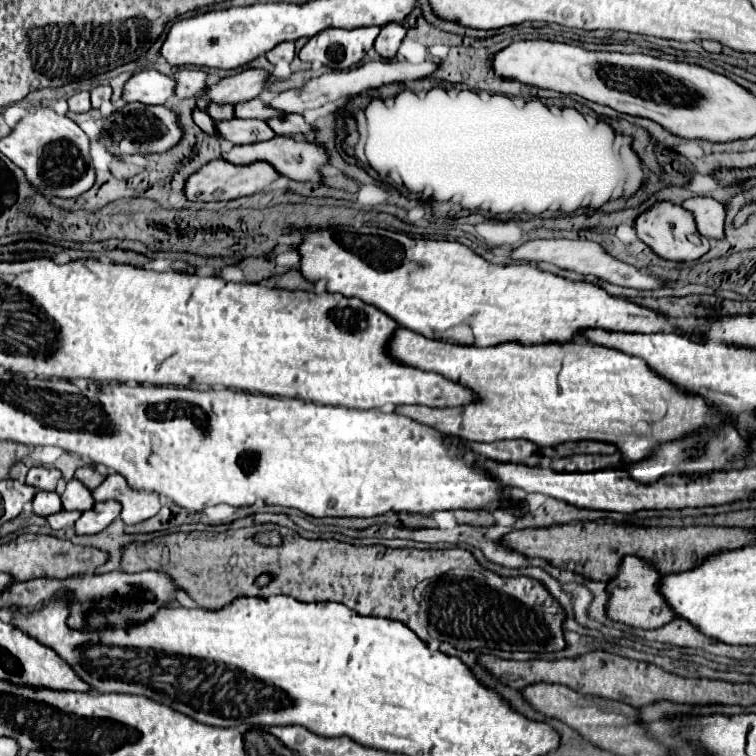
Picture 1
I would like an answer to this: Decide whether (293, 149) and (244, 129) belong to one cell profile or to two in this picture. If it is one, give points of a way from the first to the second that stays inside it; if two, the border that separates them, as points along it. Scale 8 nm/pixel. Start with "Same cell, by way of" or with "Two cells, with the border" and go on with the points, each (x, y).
Two cells, with the border (235, 145), (245, 145), (252, 144), (255, 142), (264, 142), (267, 140), (271, 140), (271, 138), (274, 138), (276, 135)

